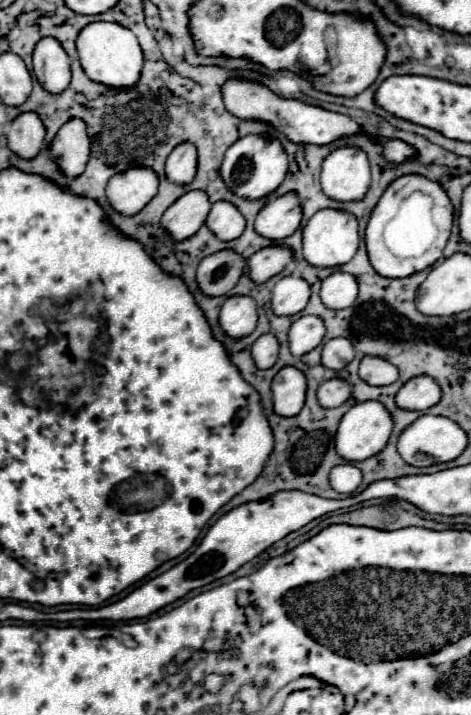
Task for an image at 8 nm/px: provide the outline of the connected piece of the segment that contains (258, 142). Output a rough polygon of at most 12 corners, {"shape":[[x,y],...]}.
{"shape":[[247,135],[219,173],[235,195],[257,201],[283,183],[279,141]]}

